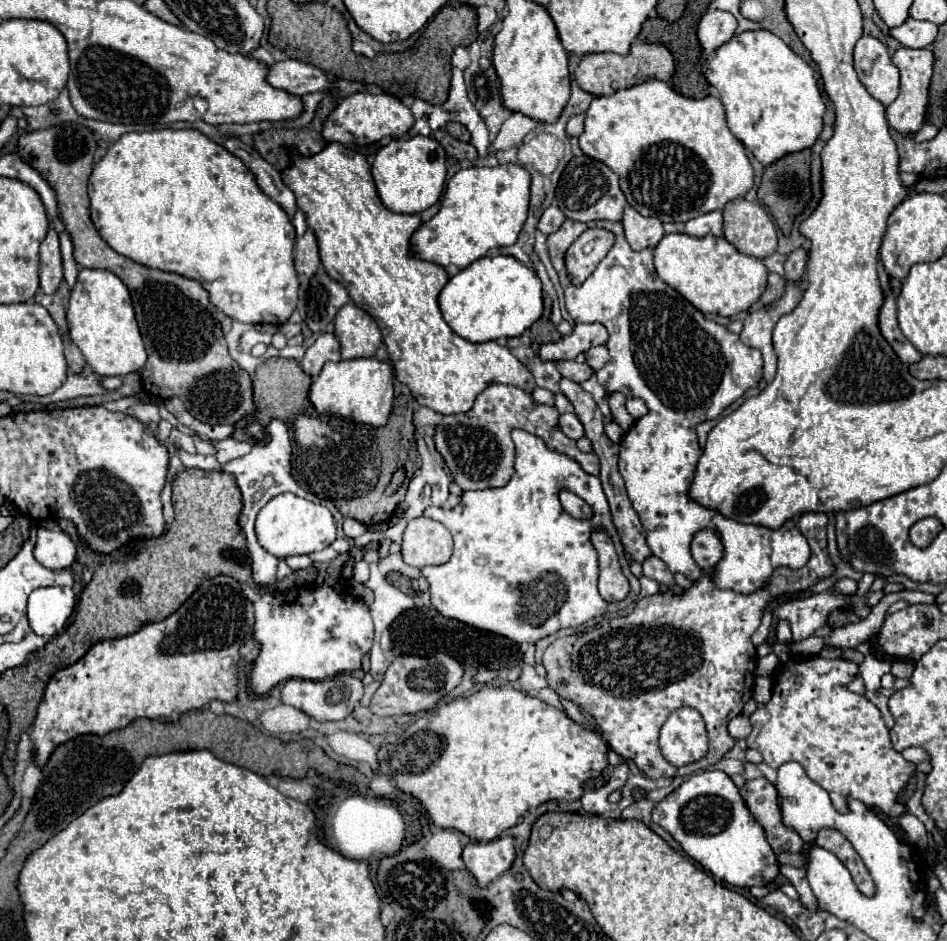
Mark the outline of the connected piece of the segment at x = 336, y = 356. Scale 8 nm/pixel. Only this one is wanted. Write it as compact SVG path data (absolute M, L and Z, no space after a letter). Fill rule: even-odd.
M324 333L314 341L312 347L306 349L306 355L302 359L302 369L310 377L316 377L322 371L324 363L328 361L340 361L340 343L334 335Z

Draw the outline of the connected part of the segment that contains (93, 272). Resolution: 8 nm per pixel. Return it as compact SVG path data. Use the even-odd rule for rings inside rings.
M82 269L72 289L66 315L70 337L94 373L102 377L124 377L146 365L146 351L134 319L130 293L114 273L102 269Z

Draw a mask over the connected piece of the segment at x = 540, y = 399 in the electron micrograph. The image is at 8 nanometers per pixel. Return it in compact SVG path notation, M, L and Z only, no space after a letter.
M536 387L534 391L532 391L532 399L534 399L534 403L536 405L550 405L550 407L554 407L554 395L548 391L548 389L540 389L540 387Z

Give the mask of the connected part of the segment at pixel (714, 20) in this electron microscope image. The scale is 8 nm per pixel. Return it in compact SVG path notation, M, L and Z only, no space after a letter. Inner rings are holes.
M708 11L698 25L698 41L704 49L702 57L706 59L712 51L724 45L736 31L736 19L726 11Z

